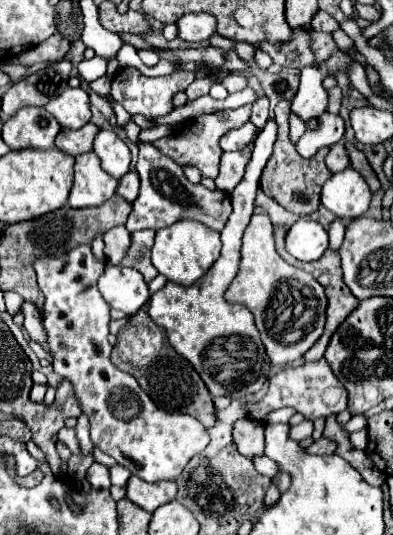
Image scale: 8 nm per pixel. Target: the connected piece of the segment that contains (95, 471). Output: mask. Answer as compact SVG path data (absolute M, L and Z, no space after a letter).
M94 463L94 465L88 469L86 481L88 481L92 487L106 487L106 489L112 487L110 471L108 471L104 465L100 465L100 463Z

